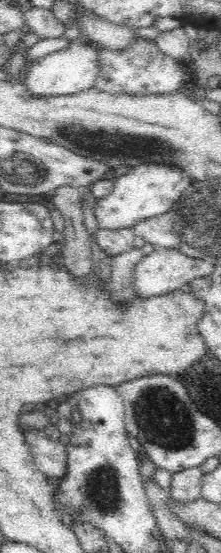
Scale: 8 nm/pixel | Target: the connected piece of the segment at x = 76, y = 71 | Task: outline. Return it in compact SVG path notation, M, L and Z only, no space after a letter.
M90 42L70 43L66 48L33 61L24 85L32 95L38 97L70 96L92 88L99 73L100 63L98 63L96 47L90 45Z

